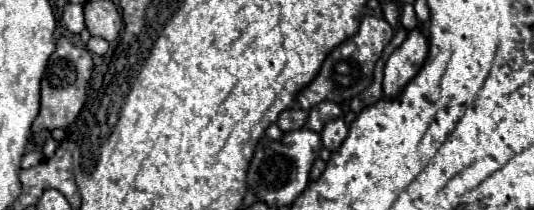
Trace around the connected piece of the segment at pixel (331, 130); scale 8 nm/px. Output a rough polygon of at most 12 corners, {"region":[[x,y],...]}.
{"region":[[343,119],[327,121],[321,135],[323,145],[335,151],[347,137]]}

